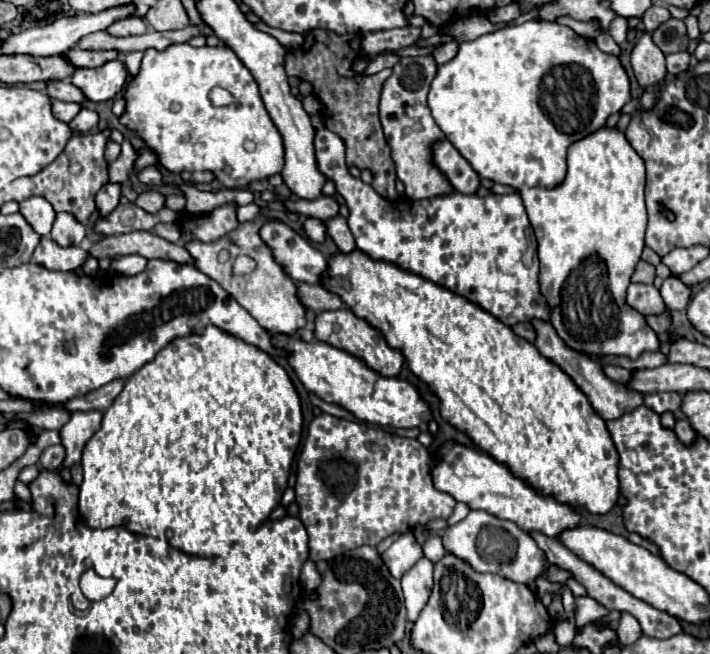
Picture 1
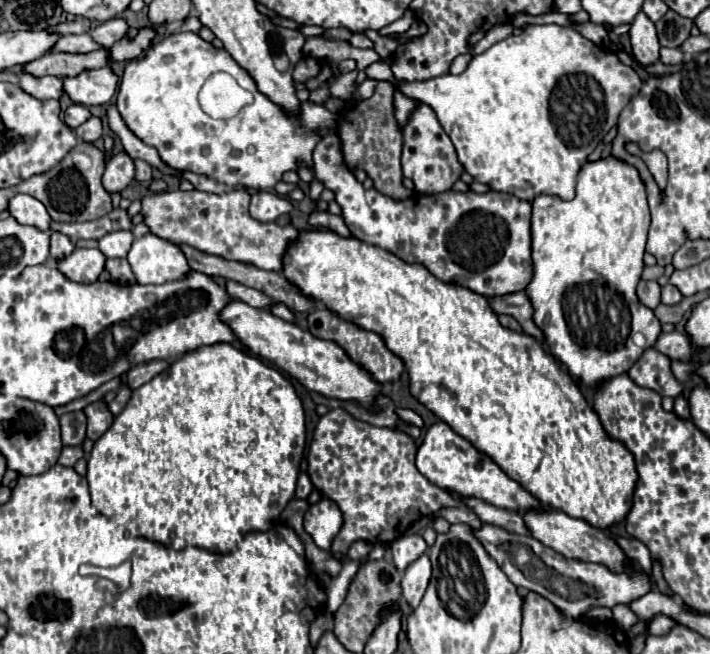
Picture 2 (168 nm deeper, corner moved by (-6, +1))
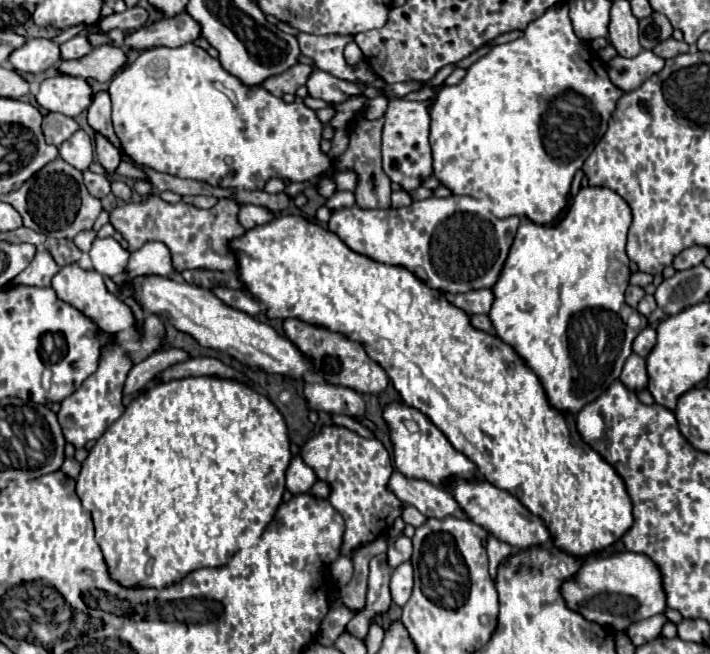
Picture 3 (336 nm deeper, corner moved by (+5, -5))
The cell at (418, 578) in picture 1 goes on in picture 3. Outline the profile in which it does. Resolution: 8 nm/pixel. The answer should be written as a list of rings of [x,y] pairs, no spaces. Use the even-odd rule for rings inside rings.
[[[404,562],[392,570],[390,594],[398,606],[404,606],[412,594],[412,564]]]

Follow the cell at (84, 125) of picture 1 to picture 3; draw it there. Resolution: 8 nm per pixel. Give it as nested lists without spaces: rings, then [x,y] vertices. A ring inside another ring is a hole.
[[[84,130],[74,132],[60,148],[60,158],[66,160],[68,164],[72,164],[74,168],[78,168],[80,172],[88,170],[88,166],[92,164],[94,158],[94,146],[92,140],[88,138],[88,134]]]

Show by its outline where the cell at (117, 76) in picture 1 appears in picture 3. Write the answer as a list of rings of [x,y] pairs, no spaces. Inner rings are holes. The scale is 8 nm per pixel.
[[[54,76],[46,78],[40,84],[36,102],[48,112],[58,112],[70,118],[76,118],[92,102],[92,88],[84,78],[76,76]]]

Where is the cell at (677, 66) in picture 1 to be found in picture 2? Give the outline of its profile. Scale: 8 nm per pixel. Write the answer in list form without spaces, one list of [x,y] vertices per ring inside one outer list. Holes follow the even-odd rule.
[[[661,48],[661,62],[663,64],[681,64],[683,52],[679,48]]]

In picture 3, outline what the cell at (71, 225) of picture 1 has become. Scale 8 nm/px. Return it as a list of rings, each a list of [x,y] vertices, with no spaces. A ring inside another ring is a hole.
[[[40,248],[36,252],[34,260],[12,282],[8,282],[6,288],[14,288],[14,286],[50,286],[50,280],[58,270],[60,268],[52,260],[52,256],[48,256],[48,252],[44,252],[44,248]]]

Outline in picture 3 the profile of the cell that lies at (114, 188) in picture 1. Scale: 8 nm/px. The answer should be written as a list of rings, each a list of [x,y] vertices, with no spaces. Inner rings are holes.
[[[96,132],[94,136],[94,142],[96,142],[96,156],[100,160],[100,164],[108,170],[108,172],[114,172],[120,164],[120,150],[102,134]]]

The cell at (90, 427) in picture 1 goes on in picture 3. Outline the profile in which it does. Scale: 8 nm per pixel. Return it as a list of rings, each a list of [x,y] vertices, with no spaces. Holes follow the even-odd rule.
[[[170,348],[170,350],[162,350],[162,352],[152,354],[150,358],[146,358],[144,362],[136,364],[130,370],[126,386],[124,386],[124,394],[134,394],[136,390],[144,388],[150,380],[154,380],[160,372],[164,372],[166,368],[170,368],[174,364],[180,364],[188,358],[190,358],[188,352],[182,350],[182,348]]]

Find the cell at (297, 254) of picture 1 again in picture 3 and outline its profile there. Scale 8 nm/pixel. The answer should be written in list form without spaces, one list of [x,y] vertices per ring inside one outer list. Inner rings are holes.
[[[150,196],[140,204],[130,202],[114,208],[110,212],[110,224],[126,238],[130,252],[140,250],[146,242],[152,240],[166,244],[172,256],[172,268],[178,274],[196,268],[226,272],[226,270],[236,270],[236,256],[228,248],[228,242],[244,234],[244,228],[240,226],[236,214],[238,214],[238,204],[232,204],[232,200],[218,200],[214,208],[202,210],[184,202],[170,204],[158,196]]]

